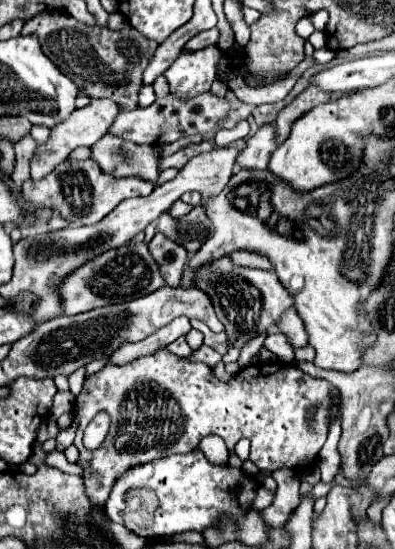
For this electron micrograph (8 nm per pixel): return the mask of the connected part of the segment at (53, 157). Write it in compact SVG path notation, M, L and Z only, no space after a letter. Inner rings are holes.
M109 98L91 100L87 106L77 108L65 122L57 124L51 130L49 142L37 148L37 154L31 160L31 178L35 182L43 180L49 172L53 172L53 168L57 168L57 164L61 164L69 156L69 152L73 148L77 148L77 146L93 146L109 130L109 124L113 124L113 120L117 118L119 112L121 112L121 108L117 108L117 104L113 104L113 100L109 100Z

